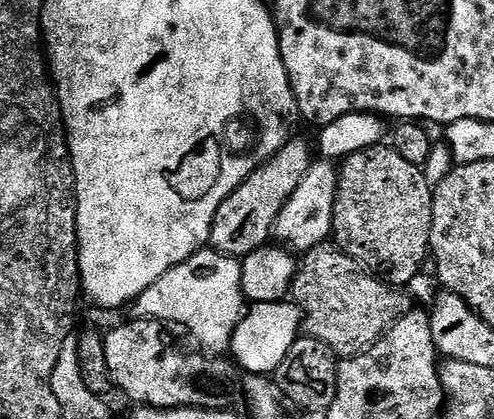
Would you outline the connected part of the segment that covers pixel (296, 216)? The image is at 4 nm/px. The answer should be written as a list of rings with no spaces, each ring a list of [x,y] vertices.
[[[321,157],[310,163],[307,173],[303,173],[303,179],[295,185],[295,191],[287,197],[287,203],[275,217],[271,235],[280,246],[293,253],[304,253],[322,246],[330,238],[337,196],[337,172],[338,168],[328,159]]]

